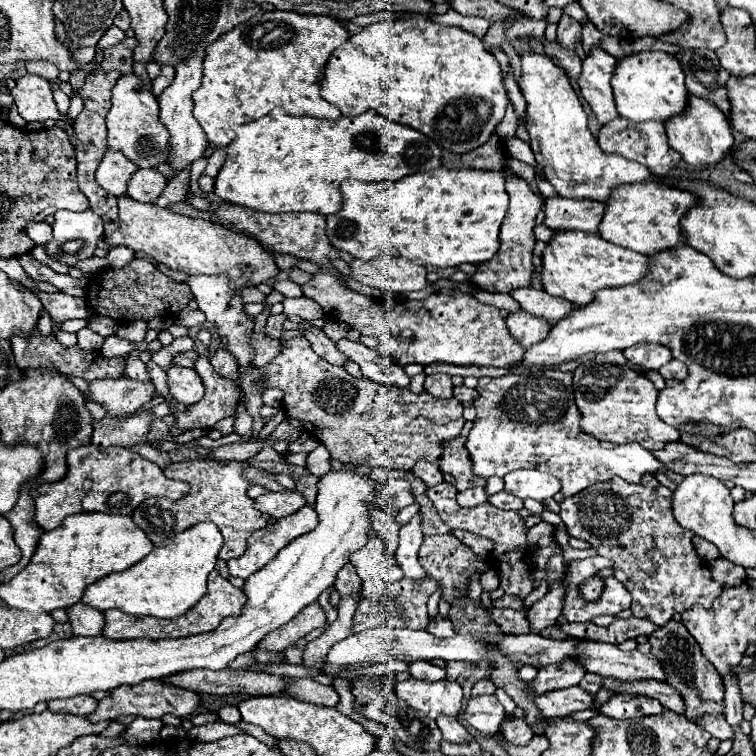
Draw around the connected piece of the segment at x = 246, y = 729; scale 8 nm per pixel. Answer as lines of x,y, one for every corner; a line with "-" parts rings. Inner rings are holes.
244,721
238,722
238,724
235,724
238,728
240,728
244,733
249,734
251,736
254,736
261,742
265,743
267,746
269,746
272,749
279,750
277,746
276,739
272,738
271,736
268,736
262,728
259,726
248,724

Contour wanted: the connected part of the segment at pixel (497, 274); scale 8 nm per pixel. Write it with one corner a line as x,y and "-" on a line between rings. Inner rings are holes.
514,176
506,182
506,190
510,194
510,206
508,206
508,212
506,212
506,218
504,218
504,224
500,230
500,242
502,242
500,254
498,254
498,258
478,264
476,272
468,278
468,282
486,292
510,294
516,288
530,286
532,272
534,272
534,252
532,250
536,244
534,226
536,226
536,216
542,210
542,200
518,176

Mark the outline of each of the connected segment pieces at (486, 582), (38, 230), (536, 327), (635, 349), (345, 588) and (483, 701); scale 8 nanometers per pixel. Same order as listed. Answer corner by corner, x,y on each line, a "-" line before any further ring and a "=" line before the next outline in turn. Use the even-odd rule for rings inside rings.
490,568
488,572
484,572
480,576
480,584
482,584
482,590
484,592
494,592
498,588
498,574
=
30,222
26,226
26,232
36,244
46,244
52,238
52,226
46,222
=
524,310
512,312
506,318
506,324
508,324
510,334
524,346
524,350
528,350
532,344
542,342
550,332
550,328
544,324
544,320
536,320
534,316
528,316
528,312
524,312
=
636,344
624,350
624,356
646,370
660,370
672,360
672,352
660,344
=
344,564
342,570
338,572
338,578
334,582
334,588
342,594
342,596
348,596
348,594
356,594
360,588
362,588
362,580
358,578
356,570
352,568
352,564
=
474,696
464,710
464,722
482,734
496,734
504,720
504,708
496,696

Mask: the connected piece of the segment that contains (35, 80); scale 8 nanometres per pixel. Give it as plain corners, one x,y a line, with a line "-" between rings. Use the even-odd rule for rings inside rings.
26,74
16,80
16,86
10,90
18,114
26,122
44,122
44,120
62,120
62,115
58,112
54,98
52,98
52,88
50,82
44,80
42,76
32,76

